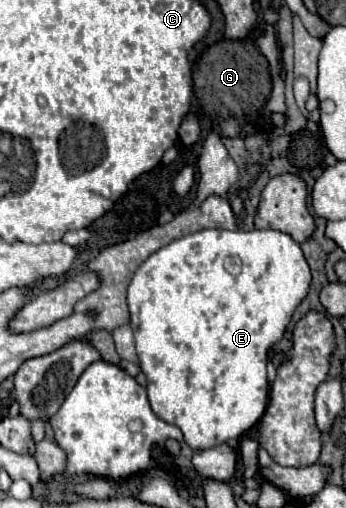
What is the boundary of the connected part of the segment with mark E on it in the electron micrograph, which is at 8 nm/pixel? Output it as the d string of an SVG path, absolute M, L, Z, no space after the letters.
M206 228L160 248L136 270L128 286L128 306L130 306L130 326L134 330L140 368L148 380L148 386L146 386L148 398L156 416L170 424L176 424L182 430L184 440L190 448L200 450L200 448L212 448L230 440L238 440L262 418L266 410L266 402L268 402L268 378L266 378L268 348L276 344L278 340L282 340L284 330L296 306L308 294L308 286L310 286L310 268L306 264L306 258L298 242L294 242L288 234L278 232L278 230L250 230L250 232L236 230L234 232L234 230L222 230L222 228Z

